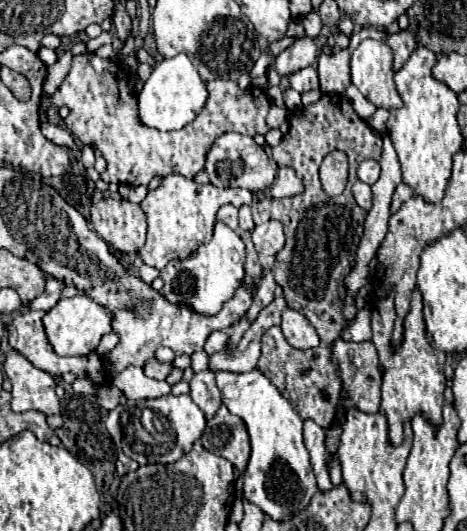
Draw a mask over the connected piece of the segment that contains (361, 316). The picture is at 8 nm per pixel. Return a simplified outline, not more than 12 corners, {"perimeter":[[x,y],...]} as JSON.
{"perimeter":[[360,310],[352,326],[342,330],[340,338],[346,342],[368,342],[370,310]]}

